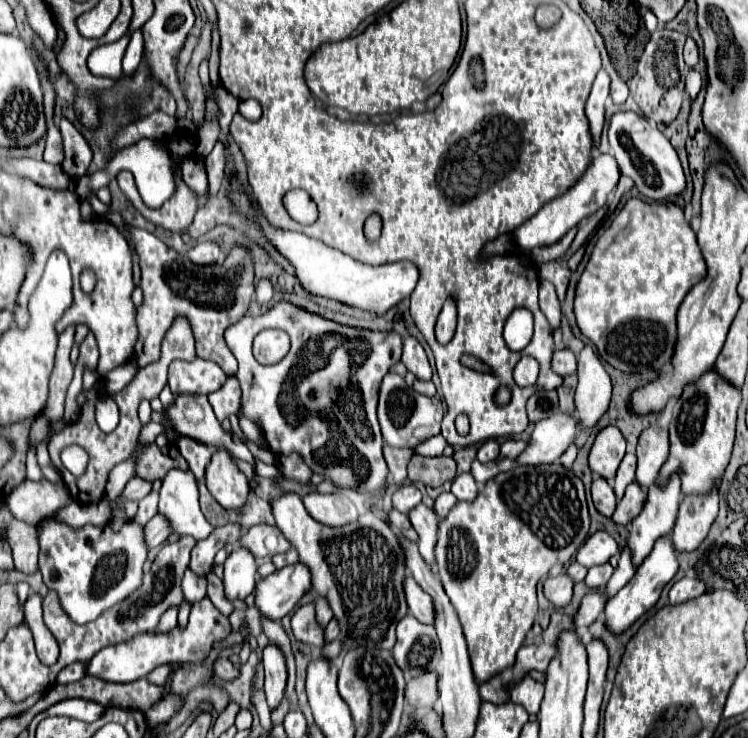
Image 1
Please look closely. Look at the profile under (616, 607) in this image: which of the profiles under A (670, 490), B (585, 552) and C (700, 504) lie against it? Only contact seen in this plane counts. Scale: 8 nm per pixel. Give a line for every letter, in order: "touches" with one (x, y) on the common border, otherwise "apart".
A: touches (652, 549)
B: apart
C: touches (672, 546)

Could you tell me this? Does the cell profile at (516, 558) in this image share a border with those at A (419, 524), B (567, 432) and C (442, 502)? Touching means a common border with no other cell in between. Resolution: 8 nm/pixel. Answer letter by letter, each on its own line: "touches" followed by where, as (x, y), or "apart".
A: touches (435, 543)
B: touches (537, 465)
C: touches (449, 511)

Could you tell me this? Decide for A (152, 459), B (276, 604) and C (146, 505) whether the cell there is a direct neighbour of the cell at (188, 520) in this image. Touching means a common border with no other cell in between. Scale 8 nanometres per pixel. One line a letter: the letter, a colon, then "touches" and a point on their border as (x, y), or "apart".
A: touches (172, 468)
B: apart
C: touches (158, 502)

